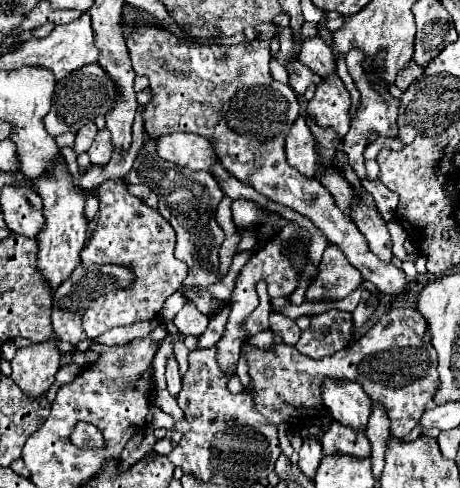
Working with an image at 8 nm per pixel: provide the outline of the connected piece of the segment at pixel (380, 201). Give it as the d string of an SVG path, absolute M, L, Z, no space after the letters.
M363 180L362 186L373 196L375 206L379 208L385 222L395 221L399 200L398 194L389 190L380 180Z

